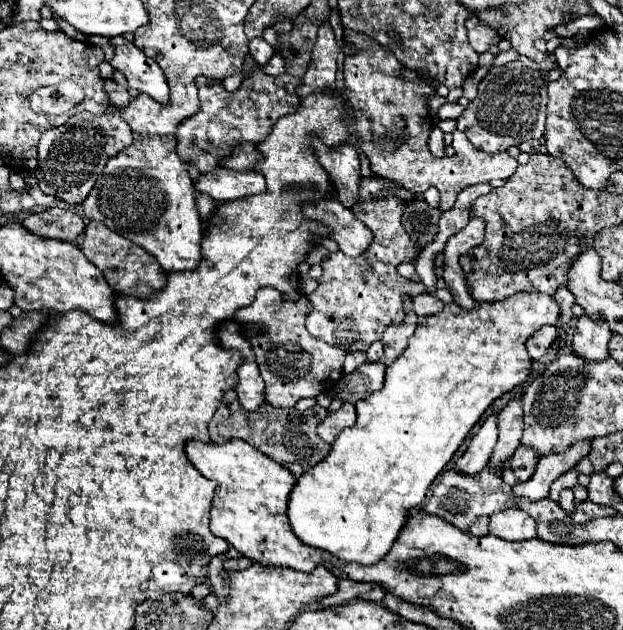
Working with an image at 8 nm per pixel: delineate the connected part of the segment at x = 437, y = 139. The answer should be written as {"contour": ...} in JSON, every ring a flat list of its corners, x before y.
{"contour":[[438,127,432,129,430,139,428,139,428,147,430,147,432,155,444,155,444,133,442,133,442,129,438,129]]}

